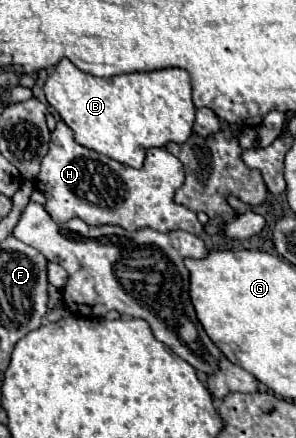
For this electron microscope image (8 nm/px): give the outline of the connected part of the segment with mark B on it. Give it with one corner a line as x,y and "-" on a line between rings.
63,58
55,72
47,78
45,86
47,102
59,112
61,120
75,132
75,140
99,154
105,154
125,166
141,168
145,152
155,146
165,146
167,142
183,142
193,132
195,106
191,102
191,80
181,68
163,68
155,72
133,72
113,78
97,78
81,72
73,62

